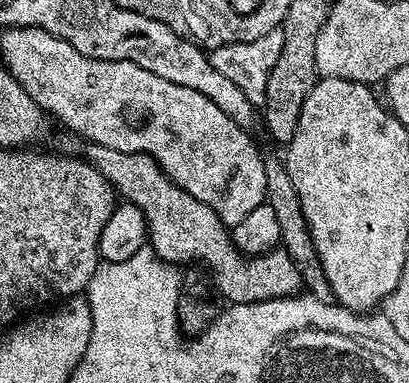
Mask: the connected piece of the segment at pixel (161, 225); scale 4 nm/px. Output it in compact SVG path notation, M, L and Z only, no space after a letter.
M90 145L88 149L88 161L111 183L114 191L122 199L133 202L141 209L149 229L148 245L164 262L200 263L211 275L222 299L233 304L291 298L302 289L297 261L288 251L284 248L274 248L267 254L242 254L233 243L230 227L221 223L219 216L210 206L195 200L191 192L172 182L150 154L128 154L115 148L95 145Z

